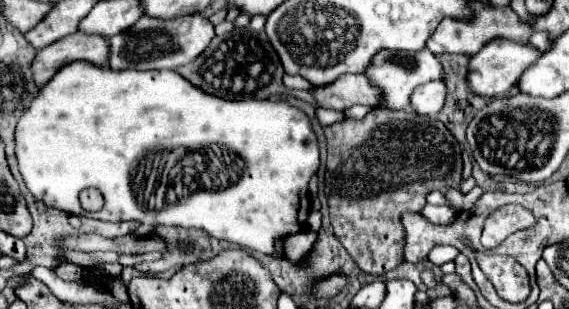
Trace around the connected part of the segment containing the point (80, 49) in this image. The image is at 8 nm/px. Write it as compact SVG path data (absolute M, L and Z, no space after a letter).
M76 31L40 49L32 63L36 85L46 85L58 73L58 69L78 59L86 59L94 65L108 65L108 39Z

